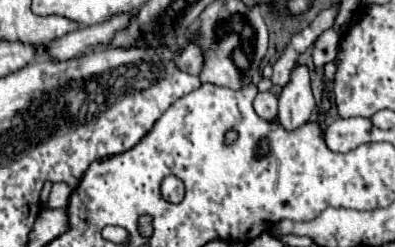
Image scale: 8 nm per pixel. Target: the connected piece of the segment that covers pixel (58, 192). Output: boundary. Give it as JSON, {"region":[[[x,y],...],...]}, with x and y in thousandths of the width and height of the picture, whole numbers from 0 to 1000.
{"region":[[[139,741],[129,757],[129,789],[124,789],[124,838],[165,838],[175,822],[175,789],[185,781],[185,765],[165,741]]]}

